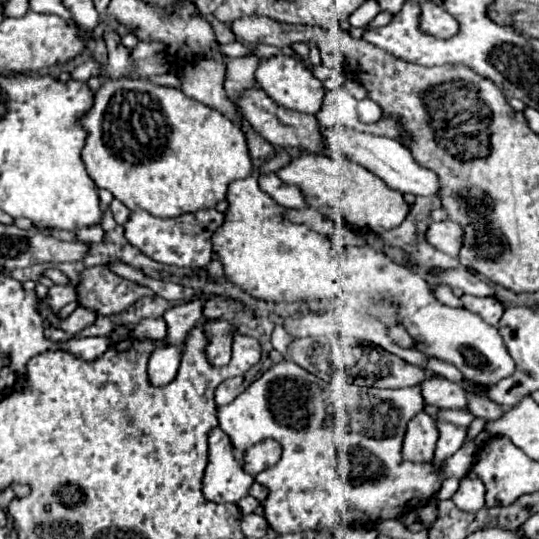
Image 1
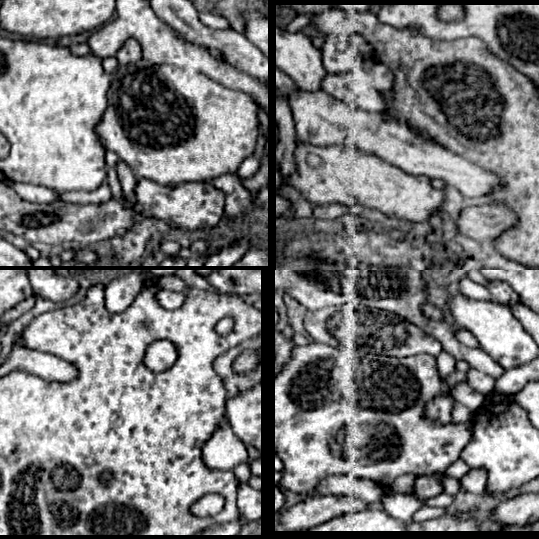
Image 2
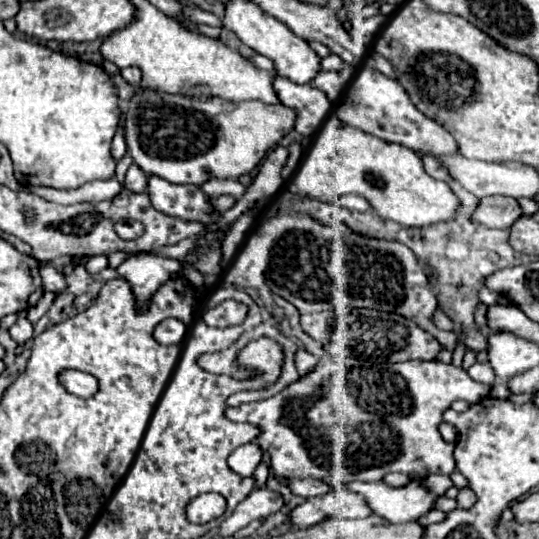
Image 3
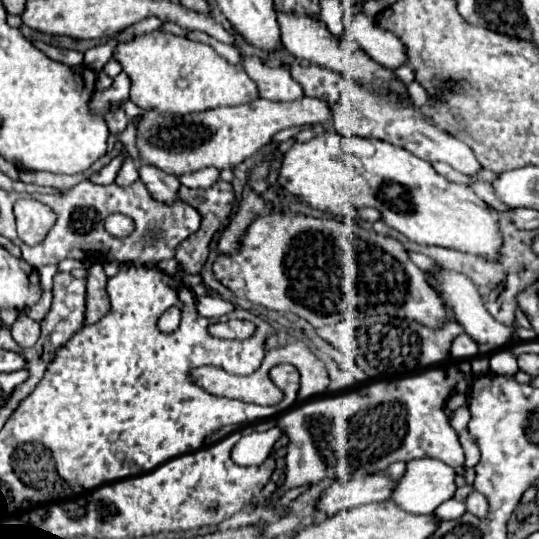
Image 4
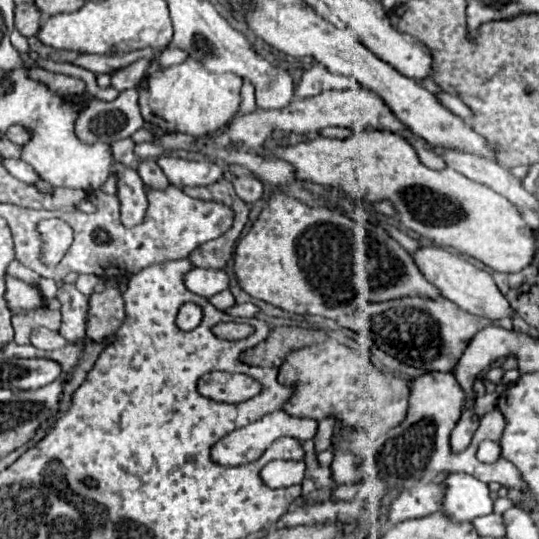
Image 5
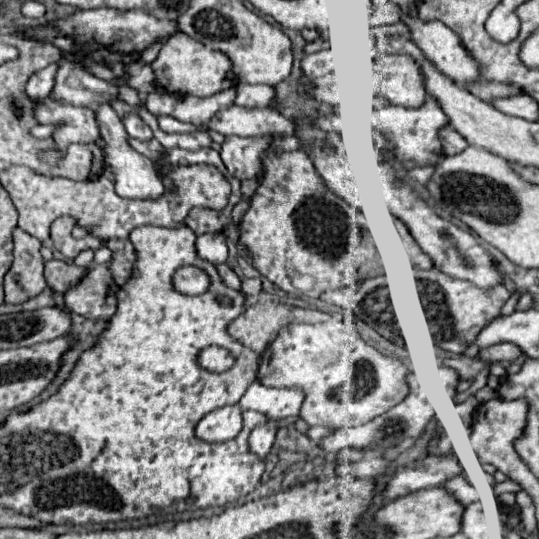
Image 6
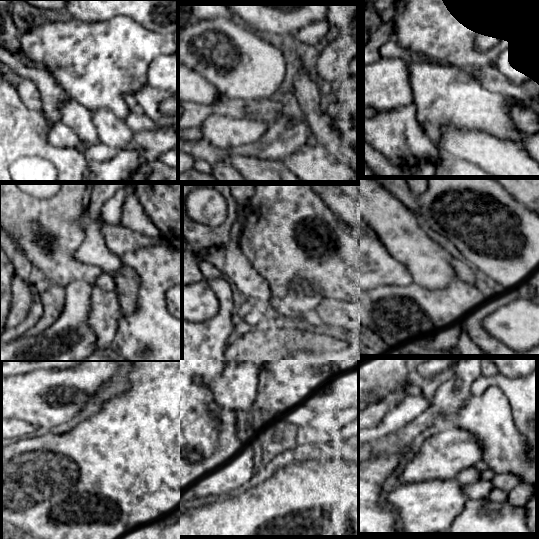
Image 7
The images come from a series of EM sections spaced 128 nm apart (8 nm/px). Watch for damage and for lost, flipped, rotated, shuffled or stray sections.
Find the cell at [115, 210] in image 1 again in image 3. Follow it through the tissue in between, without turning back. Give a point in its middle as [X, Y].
[137, 182]

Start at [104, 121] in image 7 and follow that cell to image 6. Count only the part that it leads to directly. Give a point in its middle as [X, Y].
[135, 127]

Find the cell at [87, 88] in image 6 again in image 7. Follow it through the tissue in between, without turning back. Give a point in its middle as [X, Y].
[54, 96]

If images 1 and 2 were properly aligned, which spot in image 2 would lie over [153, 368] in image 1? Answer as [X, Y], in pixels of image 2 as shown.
[149, 340]

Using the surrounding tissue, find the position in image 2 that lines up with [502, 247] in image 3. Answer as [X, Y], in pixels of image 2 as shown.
[513, 254]

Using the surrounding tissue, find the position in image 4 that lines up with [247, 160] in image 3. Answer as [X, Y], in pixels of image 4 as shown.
[238, 161]

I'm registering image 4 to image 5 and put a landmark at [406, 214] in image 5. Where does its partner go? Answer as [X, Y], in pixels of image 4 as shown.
[395, 215]

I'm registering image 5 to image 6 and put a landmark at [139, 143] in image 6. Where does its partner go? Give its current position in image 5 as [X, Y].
[139, 176]

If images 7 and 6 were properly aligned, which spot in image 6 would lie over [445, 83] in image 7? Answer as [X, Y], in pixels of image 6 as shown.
[465, 70]

